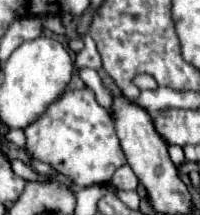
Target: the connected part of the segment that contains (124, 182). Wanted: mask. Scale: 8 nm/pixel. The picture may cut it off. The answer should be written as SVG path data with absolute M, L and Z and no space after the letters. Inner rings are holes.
M125 164L125 166L121 166L121 168L113 174L111 184L113 184L113 186L117 186L119 190L137 190L139 180L137 180L135 172L131 170L131 166L129 166L129 164Z

